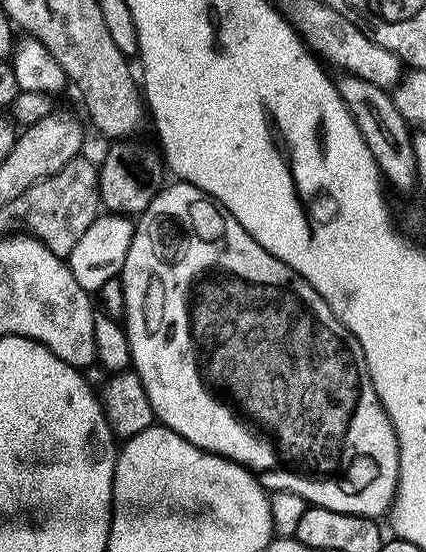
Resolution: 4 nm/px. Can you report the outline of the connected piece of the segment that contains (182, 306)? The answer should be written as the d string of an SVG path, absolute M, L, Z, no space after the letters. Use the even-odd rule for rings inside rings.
M176 181L173 184L173 187L165 186L163 189L157 191L155 197L150 201L150 205L146 205L146 209L141 211L135 220L136 228L134 229L134 237L130 241L130 253L126 253L124 267L118 276L120 291L124 294L122 326L128 335L128 344L130 345L130 353L132 354L131 370L135 371L136 376L142 381L142 385L146 389L146 397L150 397L150 405L154 409L157 420L174 433L181 435L190 445L194 445L203 451L220 455L223 459L240 464L241 467L247 467L269 492L289 491L290 493L297 494L298 497L304 499L308 505L313 507L325 507L328 510L334 510L338 513L354 514L358 517L370 518L375 521L380 519L379 515L387 516L392 506L392 501L396 497L396 482L400 476L400 446L398 445L398 437L396 436L394 425L390 421L390 417L386 413L386 409L382 405L382 401L372 384L372 378L368 372L362 345L354 337L354 333L350 333L350 329L346 329L346 325L342 325L342 321L338 321L338 317L334 317L330 305L326 305L323 297L298 272L290 269L290 265L286 265L282 261L278 261L278 257L266 253L266 249L262 249L262 245L258 245L258 241L254 241L254 237L250 237L250 233L246 233L246 229L242 229L242 225L238 225L236 218L221 203L217 203L216 200L211 199L202 189L191 187L189 183Z

